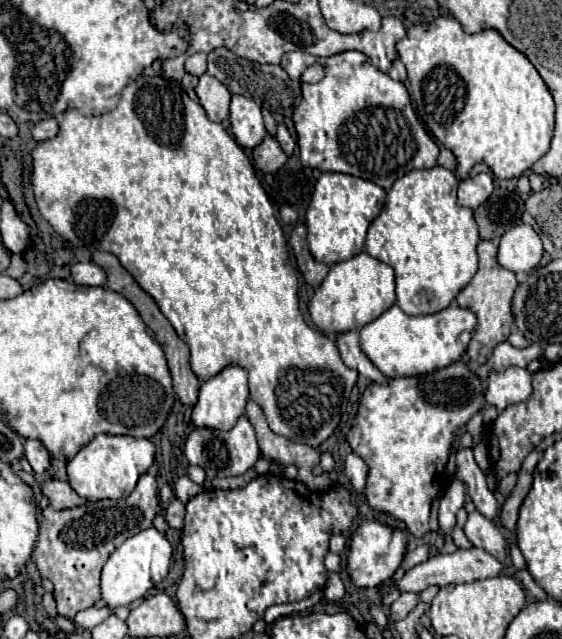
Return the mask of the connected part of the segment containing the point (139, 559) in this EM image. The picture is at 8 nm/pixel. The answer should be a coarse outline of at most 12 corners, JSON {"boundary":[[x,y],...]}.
{"boundary":[[148,527],[102,569],[110,609],[142,599],[168,575],[172,545]]}

